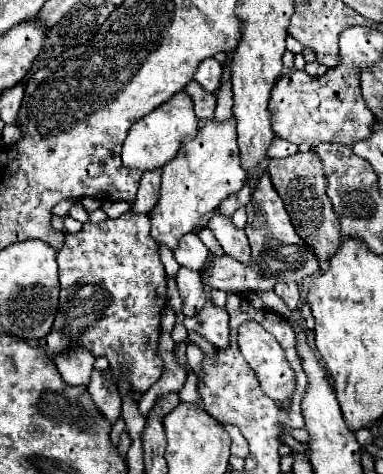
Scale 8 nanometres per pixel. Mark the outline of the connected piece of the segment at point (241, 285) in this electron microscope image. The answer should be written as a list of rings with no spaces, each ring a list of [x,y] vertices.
[[[267,173],[261,175],[261,179],[255,187],[255,193],[245,209],[247,209],[245,233],[247,233],[247,239],[251,245],[251,261],[249,261],[249,265],[245,265],[229,255],[215,257],[213,269],[209,269],[211,271],[209,285],[213,289],[221,289],[227,293],[239,293],[239,295],[247,293],[247,291],[271,291],[273,285],[279,281],[301,283],[305,277],[311,277],[313,273],[319,271],[317,255],[297,235],[297,231],[285,211],[285,205],[281,201],[281,197],[277,195],[277,191],[273,189]]]

